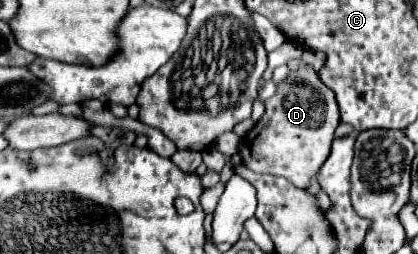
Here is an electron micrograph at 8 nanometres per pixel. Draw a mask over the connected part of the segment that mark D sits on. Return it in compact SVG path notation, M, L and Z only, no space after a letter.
M312 67L290 71L290 77L278 85L278 93L266 101L264 117L244 137L240 145L242 161L254 173L280 175L304 189L328 159L338 125L340 111L336 97L318 81L316 71Z

